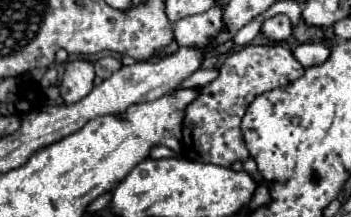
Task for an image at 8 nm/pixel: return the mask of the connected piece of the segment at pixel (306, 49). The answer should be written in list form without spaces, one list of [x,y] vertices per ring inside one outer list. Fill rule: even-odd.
[[[301,44],[293,50],[293,56],[301,62],[303,68],[311,68],[311,66],[319,66],[329,58],[331,50],[327,44]]]

